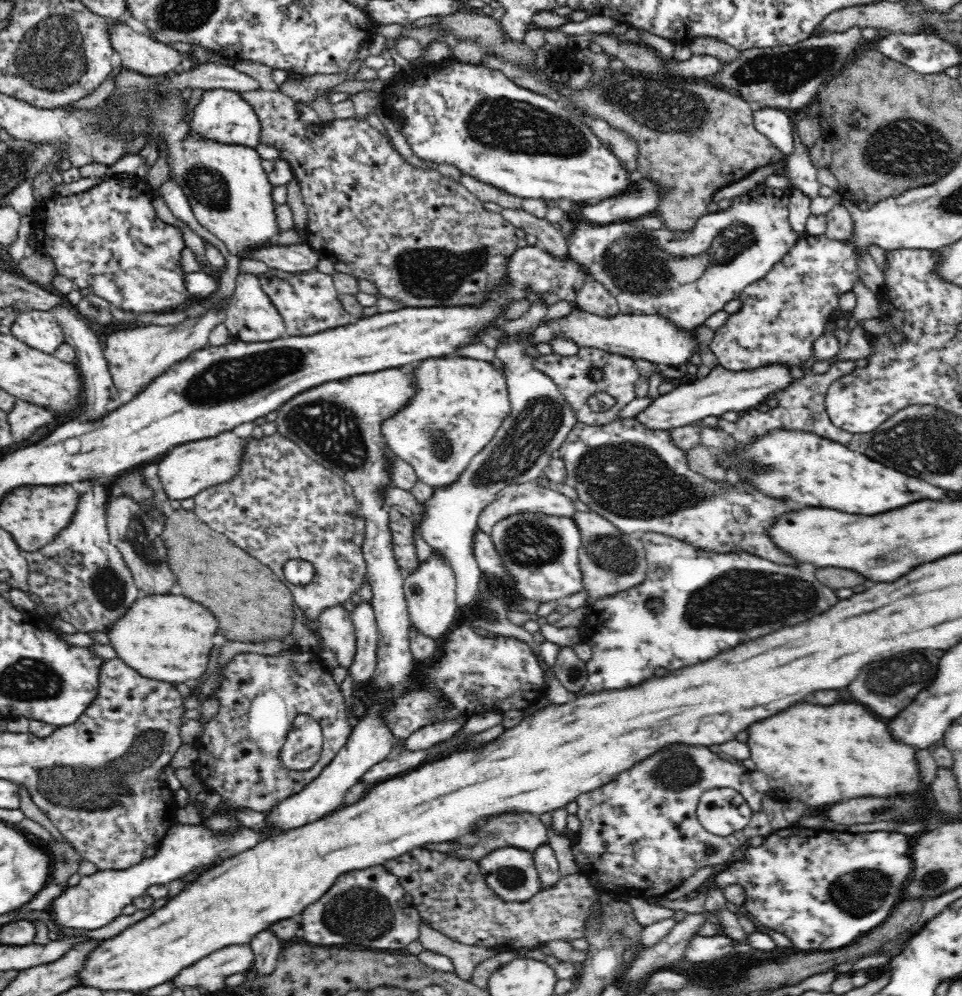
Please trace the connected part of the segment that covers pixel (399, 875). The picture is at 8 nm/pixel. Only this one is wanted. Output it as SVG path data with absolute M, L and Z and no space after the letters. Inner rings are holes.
M549 845L542 846L534 853L534 862L541 880L542 890L525 901L504 900L488 886L480 872L479 862L466 857L456 857L452 853L438 850L414 848L398 858L387 860L383 867L393 874L402 888L410 895L411 903L419 912L421 924L440 932L454 942L478 948L493 948L500 951L518 951L522 948L541 948L554 940L568 940L584 936L584 925L591 906L601 898L601 892L592 887L589 877L575 873L563 877L558 869L554 851Z

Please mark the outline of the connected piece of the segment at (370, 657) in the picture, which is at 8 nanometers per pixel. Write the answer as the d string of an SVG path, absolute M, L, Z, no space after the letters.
M371 601L355 604L351 611L355 626L357 652L348 670L356 682L371 682L377 665L378 627Z

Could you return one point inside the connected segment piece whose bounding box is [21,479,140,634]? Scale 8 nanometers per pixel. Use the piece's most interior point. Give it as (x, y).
(82, 578)

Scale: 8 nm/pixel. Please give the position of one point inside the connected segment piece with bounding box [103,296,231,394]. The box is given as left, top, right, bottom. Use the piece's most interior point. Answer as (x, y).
(135, 356)

